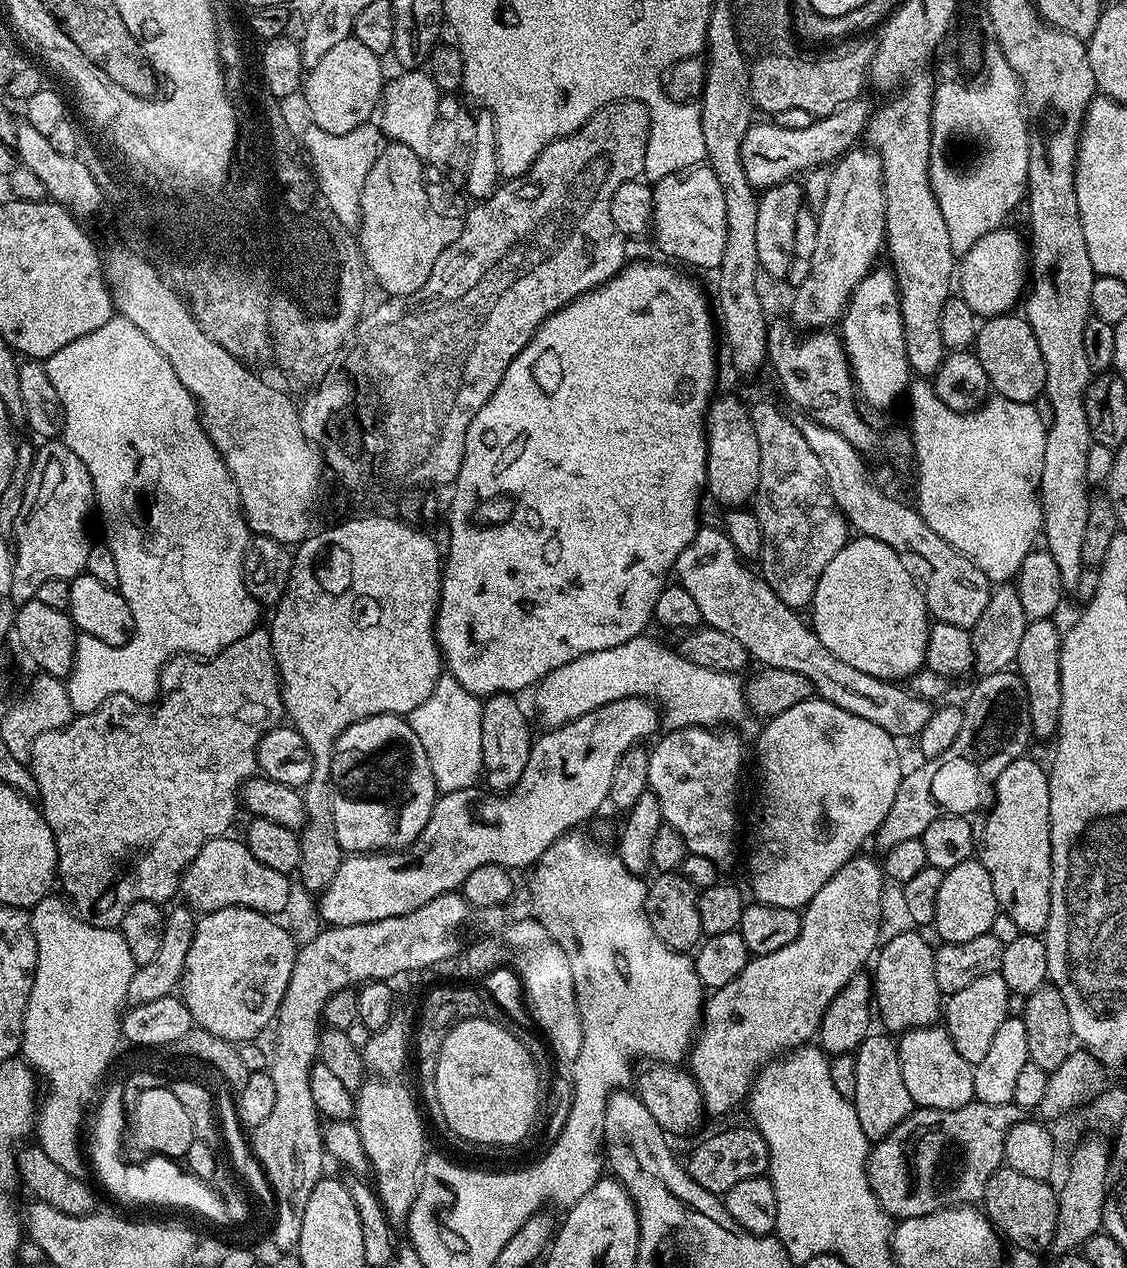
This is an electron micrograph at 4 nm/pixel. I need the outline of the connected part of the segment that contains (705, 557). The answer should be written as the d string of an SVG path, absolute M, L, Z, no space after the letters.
M700 526L697 527L694 538L688 543L686 550L678 554L674 576L678 584L689 591L691 597L694 598L695 605L700 611L701 621L709 628L722 630L722 634L730 634L730 638L738 638L738 642L742 642L742 646L748 651L753 661L761 660L759 662L761 665L794 670L794 674L802 674L802 678L810 678L812 691L819 699L830 702L850 714L858 714L858 718L866 718L866 722L874 722L874 726L882 726L886 734L897 738L919 737L922 726L930 722L934 711L929 701L922 699L921 696L912 695L911 691L899 683L879 680L870 674L862 674L862 670L854 670L850 662L842 662L842 658L830 654L830 650L822 646L818 634L811 628L809 621L805 617L803 620L800 617L803 615L797 609L786 606L786 602L782 602L782 598L778 598L778 594L770 590L766 581L753 569L752 573L744 564L747 563L736 555L730 538L723 530L719 527Z

